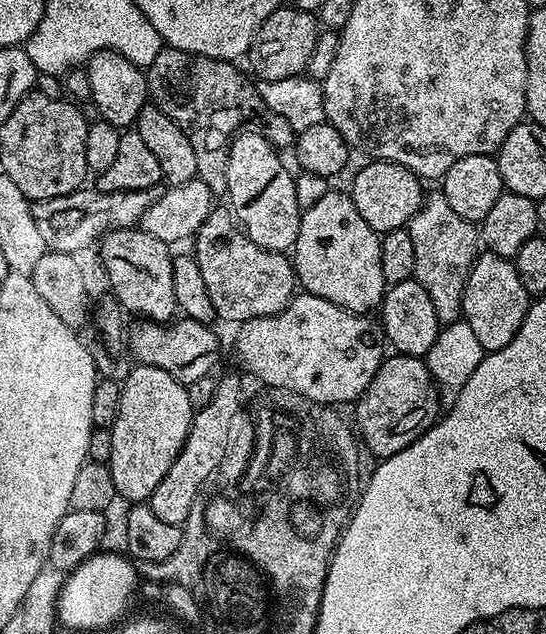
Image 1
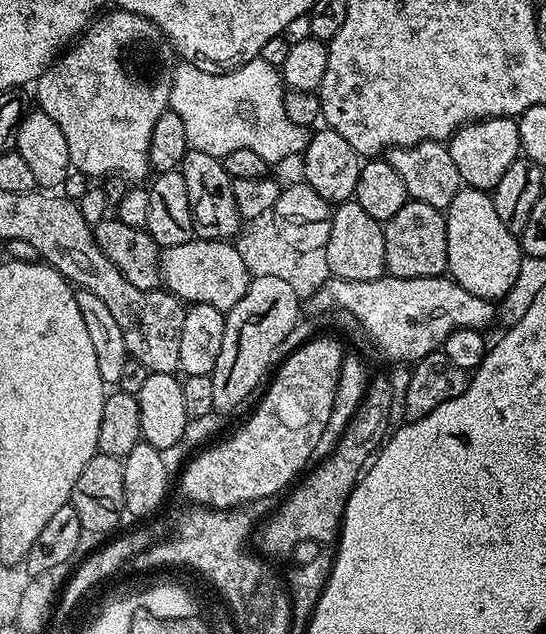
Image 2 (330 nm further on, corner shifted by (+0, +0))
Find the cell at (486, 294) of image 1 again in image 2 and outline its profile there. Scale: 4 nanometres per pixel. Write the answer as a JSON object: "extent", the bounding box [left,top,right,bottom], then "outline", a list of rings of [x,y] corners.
{"extent":[446,186,522,302],"outline":[[[462,186],[454,194],[454,202],[446,210],[446,254],[448,255],[447,275],[462,290],[470,290],[483,300],[499,302],[514,286],[522,253],[517,233],[506,230],[498,210],[494,210],[491,195],[477,188]]]}

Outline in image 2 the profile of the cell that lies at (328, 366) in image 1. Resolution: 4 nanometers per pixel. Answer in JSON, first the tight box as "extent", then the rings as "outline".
{"extent":[311,274,498,362],"outline":[[[387,274],[378,277],[377,280],[358,282],[357,280],[341,280],[329,278],[323,286],[311,293],[312,304],[316,308],[345,308],[362,327],[368,331],[368,336],[376,340],[376,348],[388,360],[409,360],[415,362],[426,358],[431,352],[443,349],[446,338],[454,330],[463,328],[487,329],[491,320],[498,316],[493,301],[483,300],[470,290],[462,290],[447,275],[434,278],[398,278]]]}

